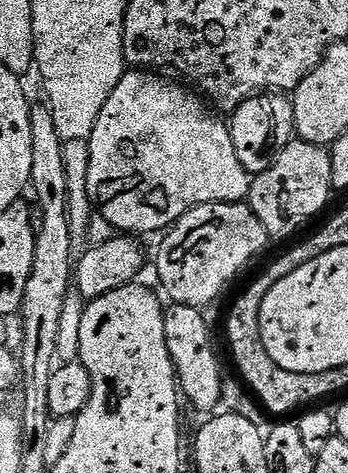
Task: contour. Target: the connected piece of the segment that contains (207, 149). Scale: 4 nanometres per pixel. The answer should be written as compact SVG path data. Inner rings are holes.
M127 70L124 71L123 77L121 78L121 82L117 82L117 90L113 90L113 94L109 94L109 102L105 102L105 106L101 110L101 114L97 118L97 126L93 130L93 134L91 135L91 139L88 143L87 149L89 150L89 154L91 157L89 158L89 178L87 179L87 191L90 193L94 203L96 204L98 213L99 210L102 216L113 226L116 231L125 233L125 234L134 234L137 236L142 236L141 234L149 234L151 232L157 232L159 230L164 231L173 225L176 221L180 219L180 217L184 216L189 209L196 208L197 206L205 205L205 204L238 204L240 202L246 201L251 194L251 182L252 177L248 176L247 171L245 170L245 166L241 166L241 162L237 162L237 150L233 150L233 138L231 137L231 130L228 126L228 123L223 119L223 121L218 120L221 119L214 111L209 112L207 110L208 105L192 90L185 89L169 80L165 80L159 76L158 73L150 72L147 70Z

